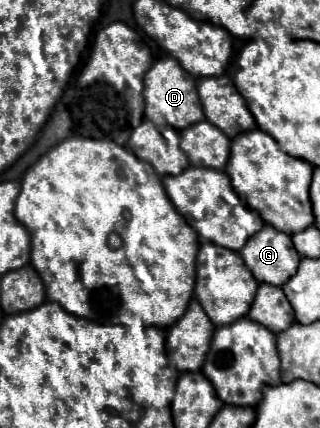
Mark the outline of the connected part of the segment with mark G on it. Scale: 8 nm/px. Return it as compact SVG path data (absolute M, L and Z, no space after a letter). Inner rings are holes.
M265 225L247 241L247 245L241 249L241 257L253 277L259 283L269 285L283 285L297 273L301 261L291 237L273 229L271 225Z

